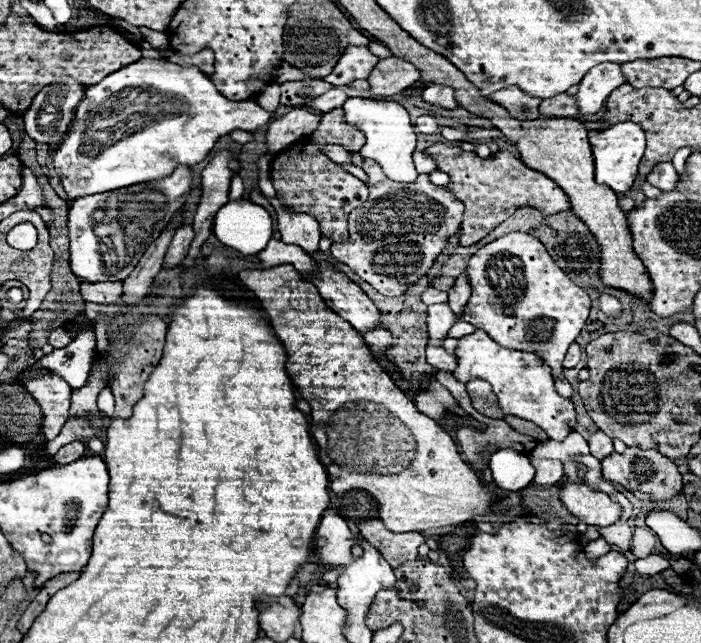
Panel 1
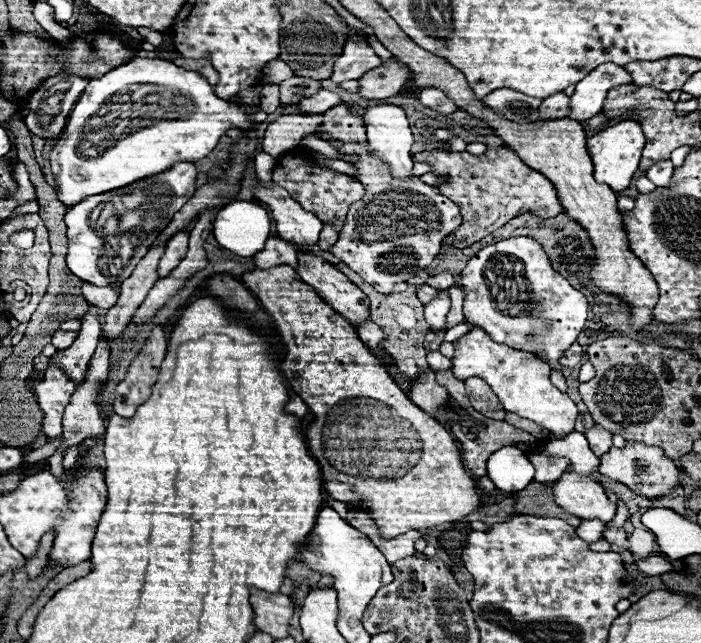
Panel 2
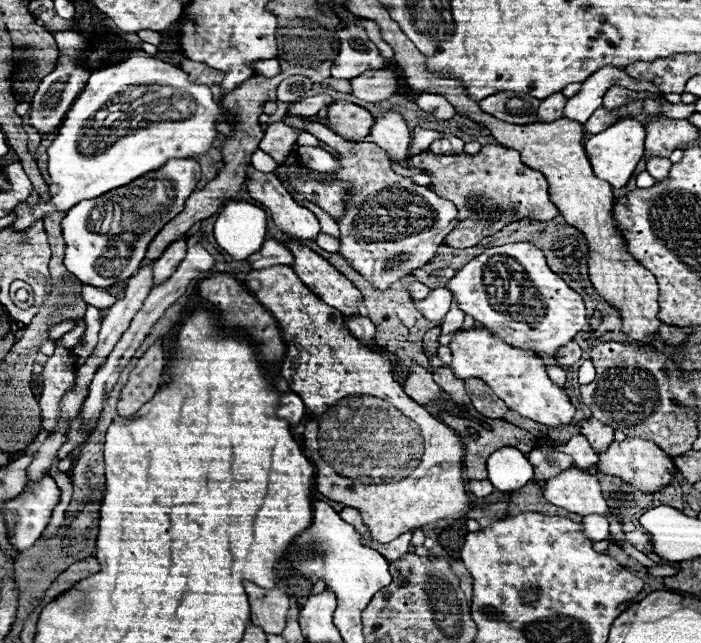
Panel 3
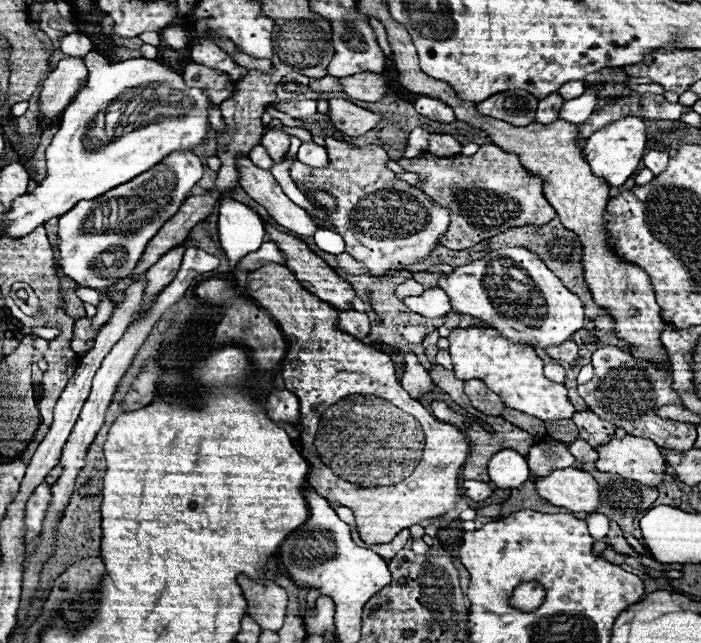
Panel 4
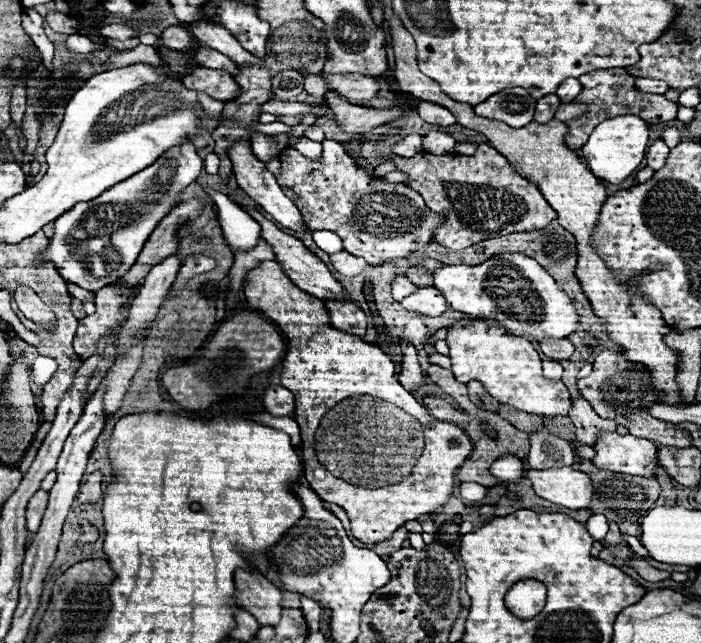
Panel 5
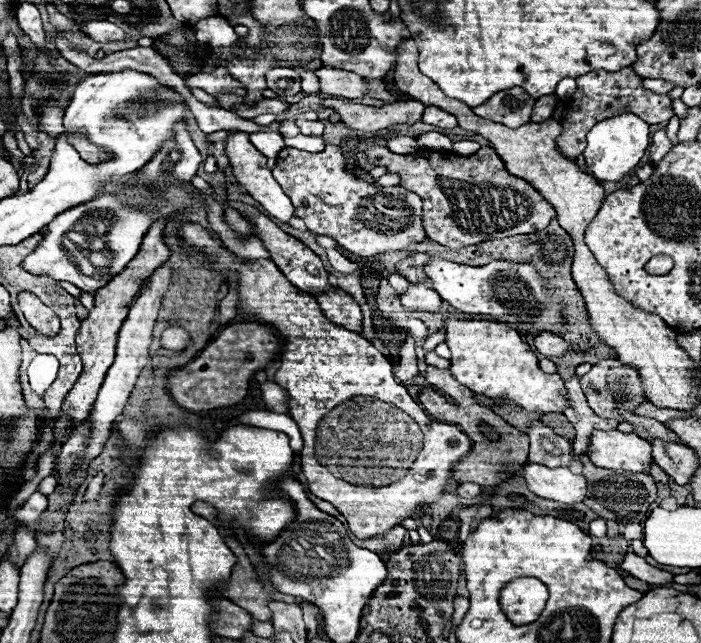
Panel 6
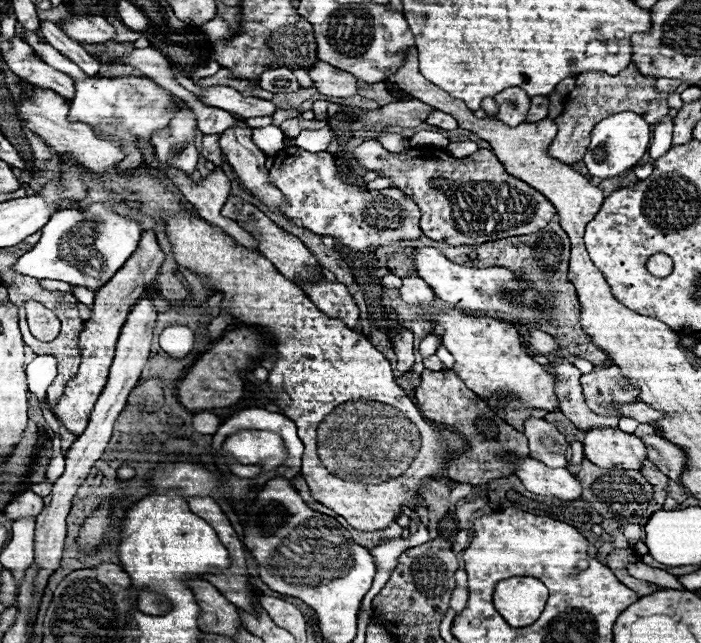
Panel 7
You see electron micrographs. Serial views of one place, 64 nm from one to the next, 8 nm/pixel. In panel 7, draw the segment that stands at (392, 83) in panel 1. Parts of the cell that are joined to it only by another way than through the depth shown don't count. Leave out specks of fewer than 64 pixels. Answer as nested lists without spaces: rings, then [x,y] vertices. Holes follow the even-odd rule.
[[[318,62],[314,68],[308,70],[308,74],[314,80],[316,90],[320,94],[332,98],[348,98],[358,94],[358,80],[350,72],[340,72],[330,64]]]

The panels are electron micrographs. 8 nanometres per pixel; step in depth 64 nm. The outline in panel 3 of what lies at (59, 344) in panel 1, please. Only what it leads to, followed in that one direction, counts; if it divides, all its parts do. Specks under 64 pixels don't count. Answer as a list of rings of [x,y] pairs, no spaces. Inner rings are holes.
[[[78,320],[78,324],[76,324],[76,328],[74,330],[70,330],[70,332],[66,332],[58,342],[64,346],[64,348],[74,348],[78,342],[80,342],[80,338],[82,338],[82,334],[84,334],[84,322],[82,320]]]

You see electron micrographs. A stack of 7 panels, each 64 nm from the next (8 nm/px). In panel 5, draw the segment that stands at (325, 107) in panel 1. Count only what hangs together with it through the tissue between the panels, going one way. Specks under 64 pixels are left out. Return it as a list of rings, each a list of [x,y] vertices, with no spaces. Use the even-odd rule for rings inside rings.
[[[270,100],[262,106],[262,112],[270,112],[274,116],[300,116],[300,114],[312,114],[314,106],[304,102],[282,102],[282,100]]]

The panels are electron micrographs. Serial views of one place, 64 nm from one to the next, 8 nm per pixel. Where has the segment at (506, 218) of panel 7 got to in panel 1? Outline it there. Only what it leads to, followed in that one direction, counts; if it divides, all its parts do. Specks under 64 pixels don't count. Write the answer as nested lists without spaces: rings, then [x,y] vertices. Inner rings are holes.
[[[434,144],[426,148],[426,154],[430,154],[440,172],[446,172],[450,176],[448,190],[454,192],[458,200],[464,202],[464,222],[460,232],[460,244],[472,246],[478,240],[482,240],[490,230],[494,230],[518,204],[530,204],[532,208],[538,208],[540,212],[564,212],[570,208],[570,200],[564,194],[562,188],[554,180],[548,180],[542,172],[526,168],[514,154],[510,152],[494,152],[488,160],[478,158],[474,152],[464,152],[460,146],[452,144]]]

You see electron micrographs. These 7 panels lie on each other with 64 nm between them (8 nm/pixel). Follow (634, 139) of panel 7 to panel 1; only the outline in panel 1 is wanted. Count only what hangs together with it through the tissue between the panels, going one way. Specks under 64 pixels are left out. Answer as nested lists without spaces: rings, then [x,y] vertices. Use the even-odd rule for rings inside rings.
[[[618,122],[608,130],[592,134],[590,144],[596,160],[596,182],[610,186],[618,194],[628,192],[634,184],[634,178],[638,174],[638,162],[644,156],[644,148],[646,148],[646,138],[642,128],[634,122]]]

